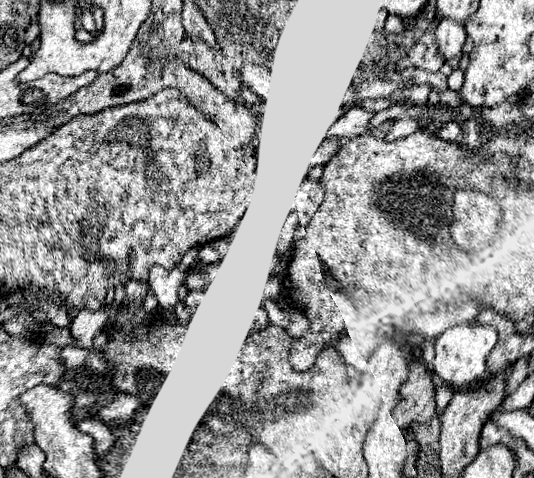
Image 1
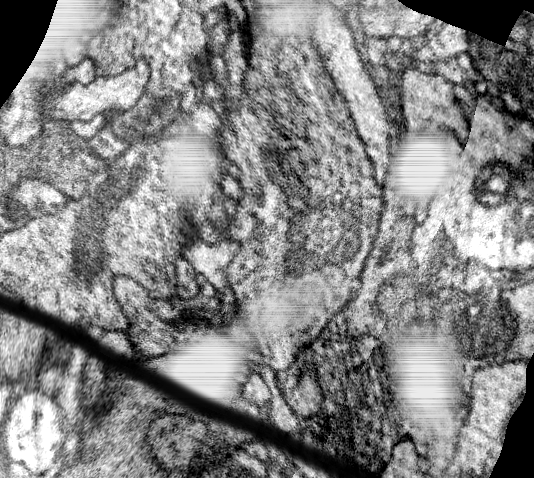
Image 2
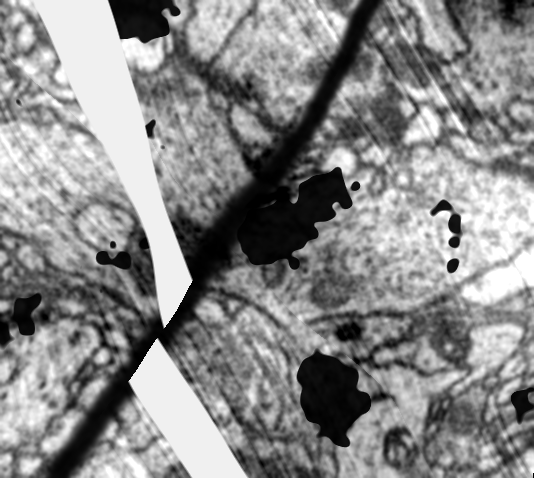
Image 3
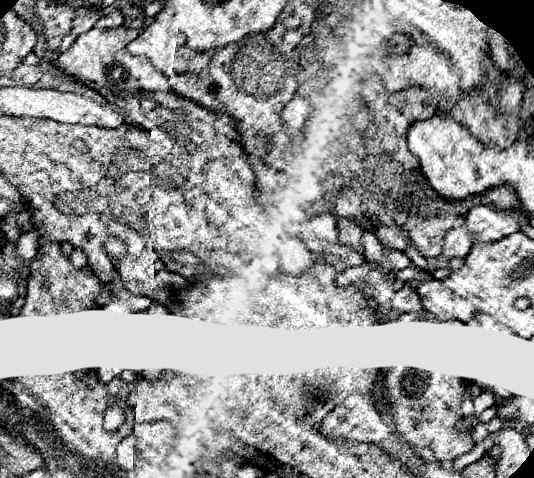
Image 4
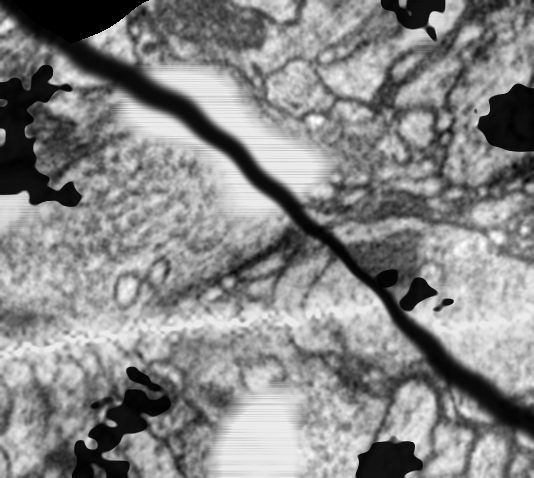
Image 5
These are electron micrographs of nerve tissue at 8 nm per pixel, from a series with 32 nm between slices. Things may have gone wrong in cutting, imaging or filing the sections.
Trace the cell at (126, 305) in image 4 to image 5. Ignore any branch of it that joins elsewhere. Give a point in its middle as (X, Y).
(190, 300)

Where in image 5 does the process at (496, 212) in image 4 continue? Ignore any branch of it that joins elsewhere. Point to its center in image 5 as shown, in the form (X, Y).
(429, 87)

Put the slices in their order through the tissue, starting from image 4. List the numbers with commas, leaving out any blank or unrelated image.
4, 2, 1, 3, 5

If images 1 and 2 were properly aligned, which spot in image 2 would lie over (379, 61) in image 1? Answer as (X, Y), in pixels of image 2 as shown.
(350, 441)

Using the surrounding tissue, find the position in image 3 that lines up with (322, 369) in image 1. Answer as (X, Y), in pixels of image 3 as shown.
(286, 104)

